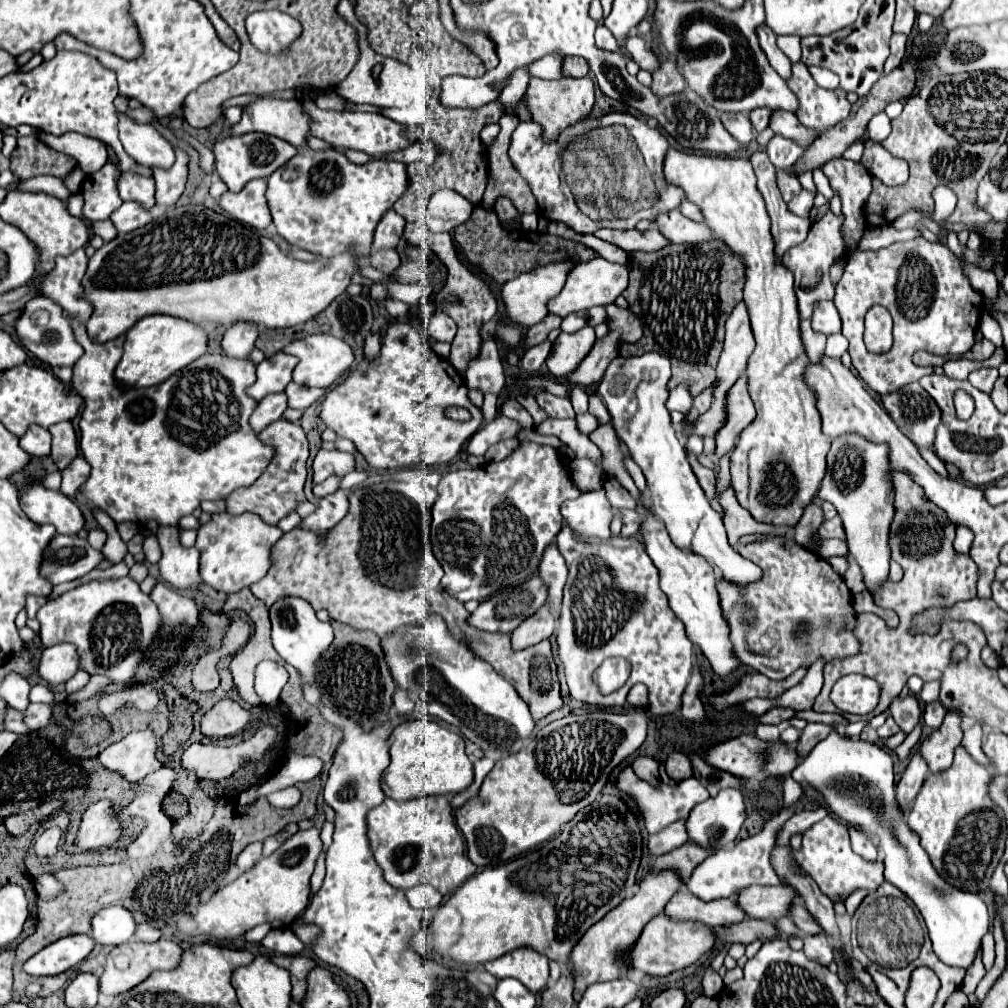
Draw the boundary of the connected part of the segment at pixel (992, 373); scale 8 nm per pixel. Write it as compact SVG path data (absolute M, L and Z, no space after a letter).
M979 368L979 370L973 370L969 374L969 382L975 388L979 388L981 392L987 392L989 394L993 390L993 384L995 384L997 376L999 376L997 368Z

